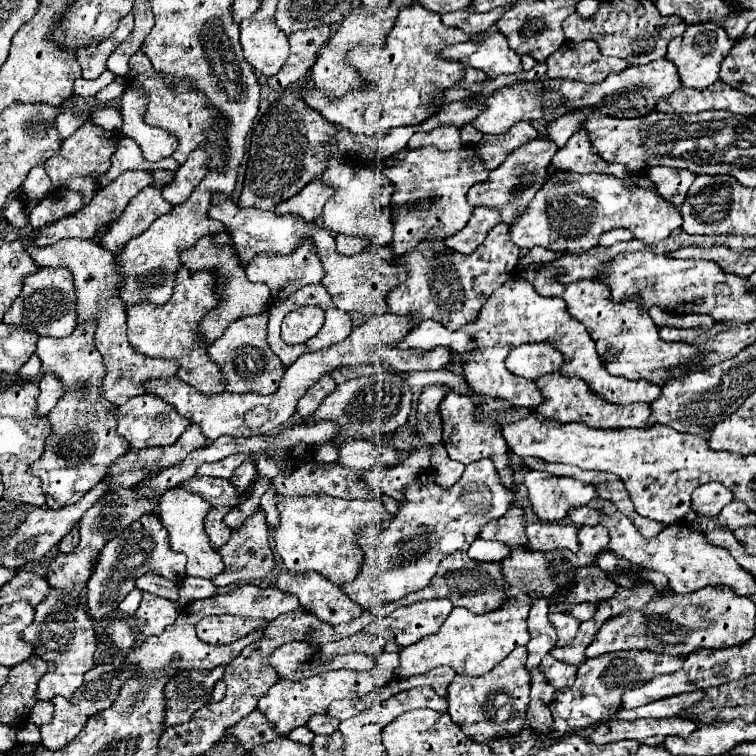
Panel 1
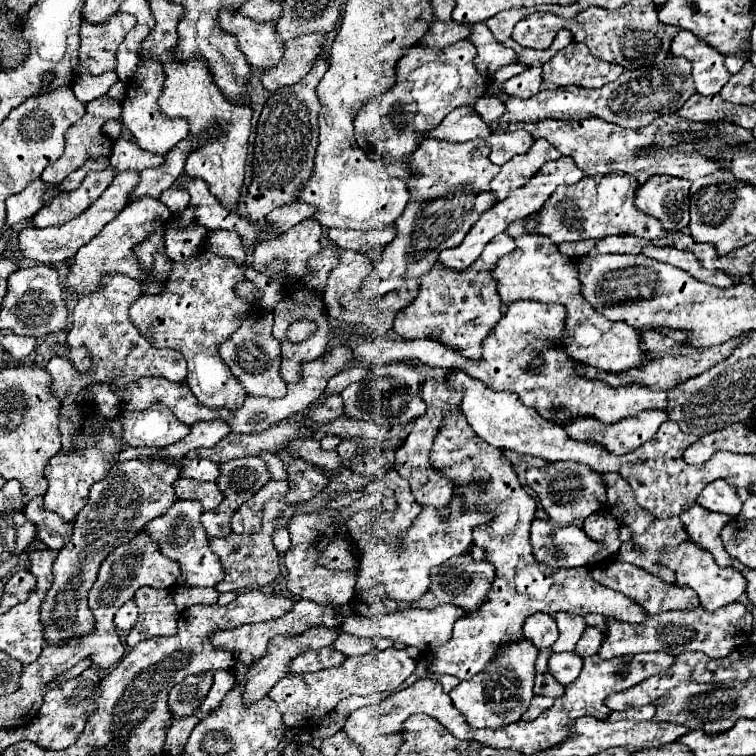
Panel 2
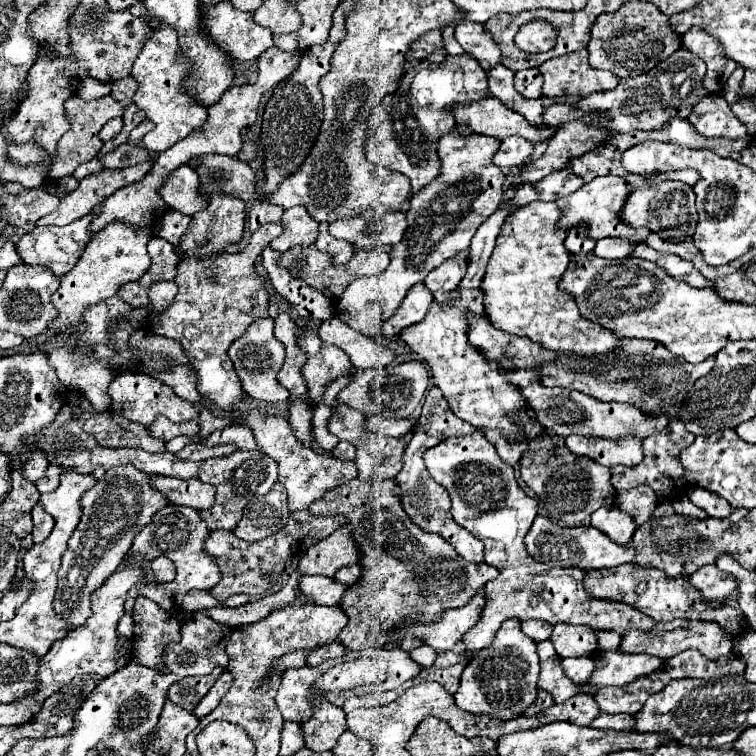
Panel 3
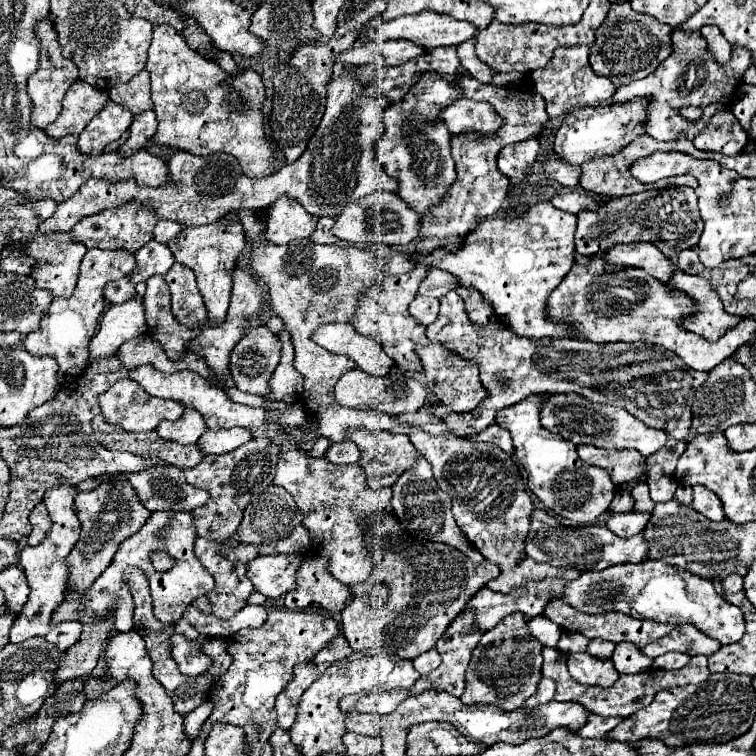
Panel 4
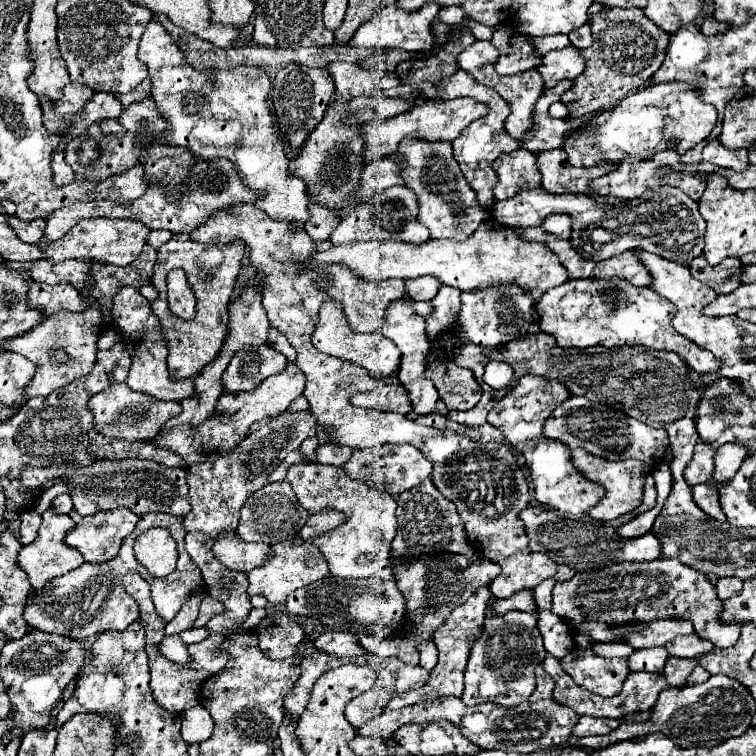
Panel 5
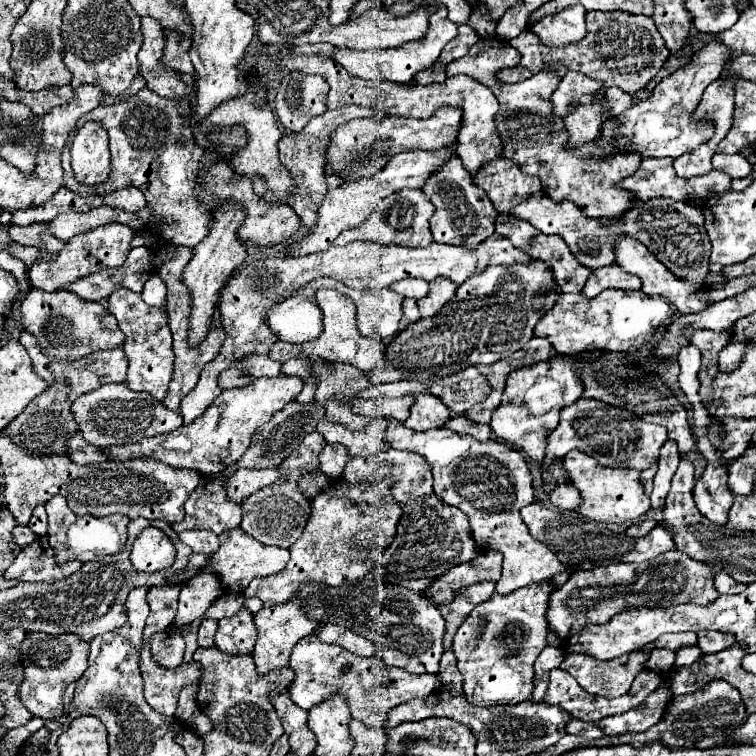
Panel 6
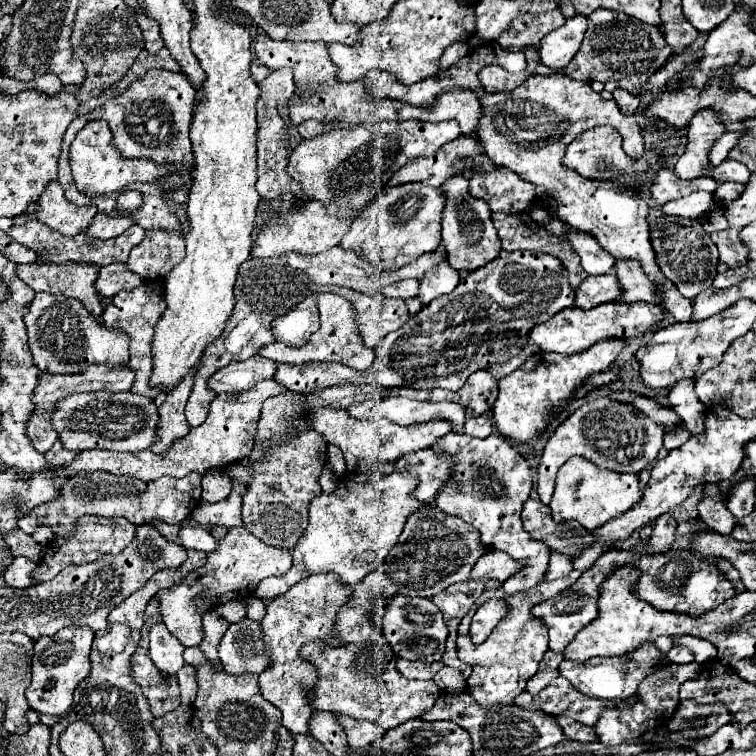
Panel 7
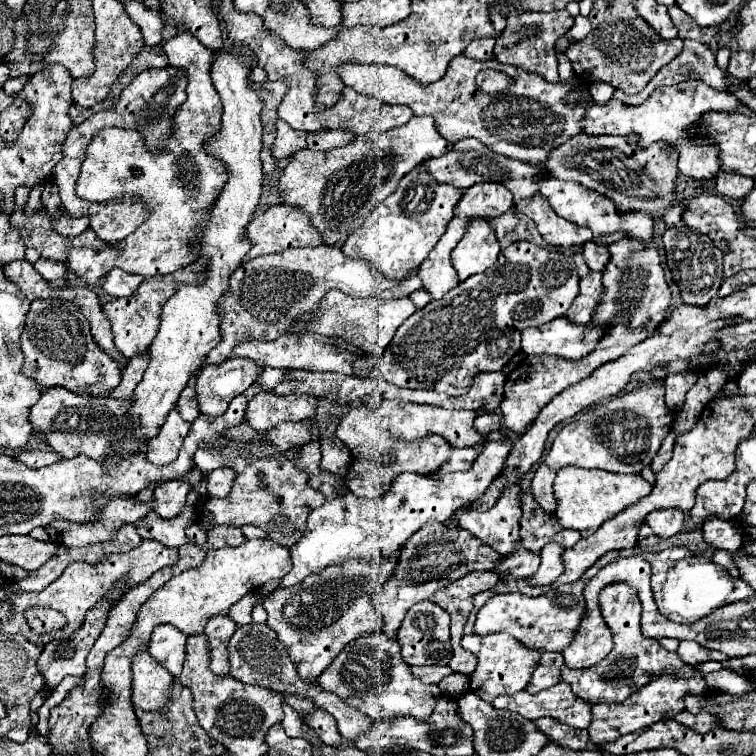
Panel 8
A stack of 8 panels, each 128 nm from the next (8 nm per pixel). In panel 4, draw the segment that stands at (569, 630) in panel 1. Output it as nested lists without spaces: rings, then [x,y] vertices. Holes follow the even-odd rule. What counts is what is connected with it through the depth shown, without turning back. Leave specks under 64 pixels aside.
[[[578,632],[564,634],[564,636],[560,638],[560,644],[558,644],[558,648],[560,648],[564,654],[572,654],[572,652],[586,652],[586,646],[588,646],[588,638],[580,636]]]

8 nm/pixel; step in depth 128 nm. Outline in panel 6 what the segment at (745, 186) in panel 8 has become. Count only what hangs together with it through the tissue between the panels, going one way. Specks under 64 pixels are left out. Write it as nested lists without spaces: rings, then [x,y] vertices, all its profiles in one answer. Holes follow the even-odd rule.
[[[716,154],[712,158],[712,164],[714,164],[714,170],[726,172],[732,178],[746,178],[752,172],[752,166],[740,154],[732,154],[732,156],[728,156],[728,154]]]

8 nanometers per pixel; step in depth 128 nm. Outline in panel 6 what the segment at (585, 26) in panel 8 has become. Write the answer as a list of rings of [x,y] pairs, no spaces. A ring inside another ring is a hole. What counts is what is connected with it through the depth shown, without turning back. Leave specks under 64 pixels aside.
[[[578,6],[566,8],[554,16],[548,16],[536,24],[530,26],[534,34],[538,34],[540,42],[544,46],[566,46],[580,42],[586,36],[586,24],[584,24],[586,10]]]

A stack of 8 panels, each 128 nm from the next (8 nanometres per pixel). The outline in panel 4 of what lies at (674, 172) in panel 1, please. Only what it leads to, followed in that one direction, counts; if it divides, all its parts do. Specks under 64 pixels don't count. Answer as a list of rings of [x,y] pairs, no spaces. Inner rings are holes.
[[[674,186],[664,190],[640,192],[606,200],[598,210],[584,210],[578,214],[576,228],[576,252],[582,256],[600,256],[616,244],[652,242],[664,256],[676,260],[682,250],[690,250],[698,244],[704,222],[700,218],[698,200],[692,188]]]

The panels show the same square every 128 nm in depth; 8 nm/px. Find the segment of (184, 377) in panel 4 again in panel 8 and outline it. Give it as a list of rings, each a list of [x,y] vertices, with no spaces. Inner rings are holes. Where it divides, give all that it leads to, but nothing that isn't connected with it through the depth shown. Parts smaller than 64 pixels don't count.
[[[200,258],[194,264],[190,264],[186,268],[180,268],[178,272],[172,272],[168,276],[146,278],[144,284],[138,288],[136,296],[114,298],[114,300],[110,300],[110,302],[106,302],[102,306],[102,312],[106,314],[106,318],[108,318],[110,326],[112,326],[114,344],[126,358],[132,358],[134,354],[138,354],[138,352],[142,352],[142,350],[146,350],[150,346],[150,342],[158,334],[160,314],[162,314],[162,306],[166,304],[166,300],[176,292],[178,284],[200,284],[202,280],[206,280],[206,276],[204,276],[206,264],[208,264],[208,260]]]

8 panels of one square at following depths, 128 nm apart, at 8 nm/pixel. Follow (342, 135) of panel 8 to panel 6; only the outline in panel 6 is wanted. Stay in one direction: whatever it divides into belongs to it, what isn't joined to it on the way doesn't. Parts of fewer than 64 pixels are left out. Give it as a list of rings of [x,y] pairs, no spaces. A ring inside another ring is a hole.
[[[284,72],[278,84],[274,110],[288,132],[300,132],[314,116],[324,114],[328,82],[322,76]]]

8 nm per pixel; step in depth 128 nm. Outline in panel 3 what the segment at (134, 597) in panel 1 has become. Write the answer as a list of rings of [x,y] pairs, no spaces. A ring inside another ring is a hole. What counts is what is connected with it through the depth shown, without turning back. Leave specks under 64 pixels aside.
[[[124,614],[124,616],[120,618],[120,624],[118,624],[118,634],[124,636],[124,638],[132,638],[132,628],[134,628],[132,614]]]

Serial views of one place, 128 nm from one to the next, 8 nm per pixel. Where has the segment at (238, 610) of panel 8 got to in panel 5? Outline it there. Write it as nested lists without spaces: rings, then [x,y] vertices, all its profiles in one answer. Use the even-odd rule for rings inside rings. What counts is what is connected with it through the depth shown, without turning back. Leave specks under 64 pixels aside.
[[[206,596],[206,598],[202,600],[202,604],[200,604],[200,614],[198,614],[194,626],[196,626],[196,628],[198,628],[198,626],[206,626],[208,620],[210,620],[212,616],[220,614],[220,612],[224,612],[224,606],[222,606],[218,600],[214,600],[212,596]]]

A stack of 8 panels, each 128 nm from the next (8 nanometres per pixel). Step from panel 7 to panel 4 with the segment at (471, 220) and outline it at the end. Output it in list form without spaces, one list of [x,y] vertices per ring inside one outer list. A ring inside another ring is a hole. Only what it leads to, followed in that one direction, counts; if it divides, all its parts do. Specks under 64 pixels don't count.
[[[428,72],[412,86],[402,102],[390,104],[384,112],[386,132],[376,150],[376,160],[388,176],[398,180],[400,198],[418,214],[428,214],[428,208],[440,204],[456,182],[456,168],[450,154],[450,132],[444,124],[428,124],[428,120],[434,120],[440,110],[464,96],[452,80],[454,78]]]

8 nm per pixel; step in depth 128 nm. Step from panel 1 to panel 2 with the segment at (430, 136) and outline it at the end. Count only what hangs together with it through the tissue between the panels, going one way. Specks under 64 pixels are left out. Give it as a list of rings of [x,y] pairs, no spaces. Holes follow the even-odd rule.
[[[463,106],[448,114],[446,120],[428,136],[449,142],[465,142],[475,138],[486,138],[490,134],[487,124],[475,110],[470,106]],[[516,130],[516,132],[492,134],[490,138],[486,138],[486,144],[492,148],[490,160],[496,166],[502,166],[510,158],[514,158],[518,154],[526,154],[530,150],[530,146],[534,144],[534,140],[532,140],[532,136],[528,136],[528,132]]]

